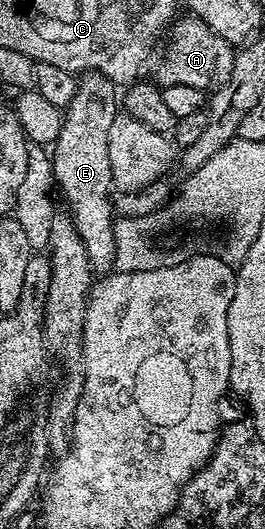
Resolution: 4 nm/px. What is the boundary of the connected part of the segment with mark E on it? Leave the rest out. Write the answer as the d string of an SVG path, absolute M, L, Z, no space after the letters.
M86 72L77 81L75 98L63 109L65 121L63 130L59 130L59 138L51 145L53 160L53 179L56 187L61 187L61 196L65 199L64 207L73 217L73 225L87 250L89 265L93 267L94 273L105 274L113 268L115 258L115 234L113 225L113 204L109 201L109 191L114 191L115 185L111 174L111 154L107 151L107 137L111 131L111 122L119 114L119 88L98 72Z

